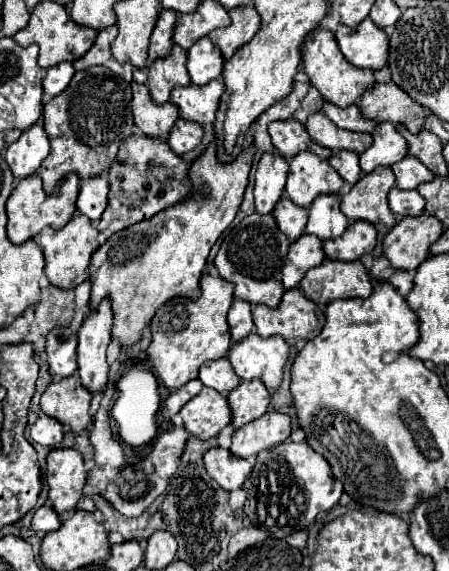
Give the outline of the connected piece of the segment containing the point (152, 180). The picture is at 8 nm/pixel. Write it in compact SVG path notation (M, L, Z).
M132 135L128 141L124 141L124 147L120 147L116 161L108 169L110 195L108 207L96 223L98 231L118 233L188 197L192 191L192 185L188 181L188 167L190 165L184 163L182 157L172 153L166 139Z

